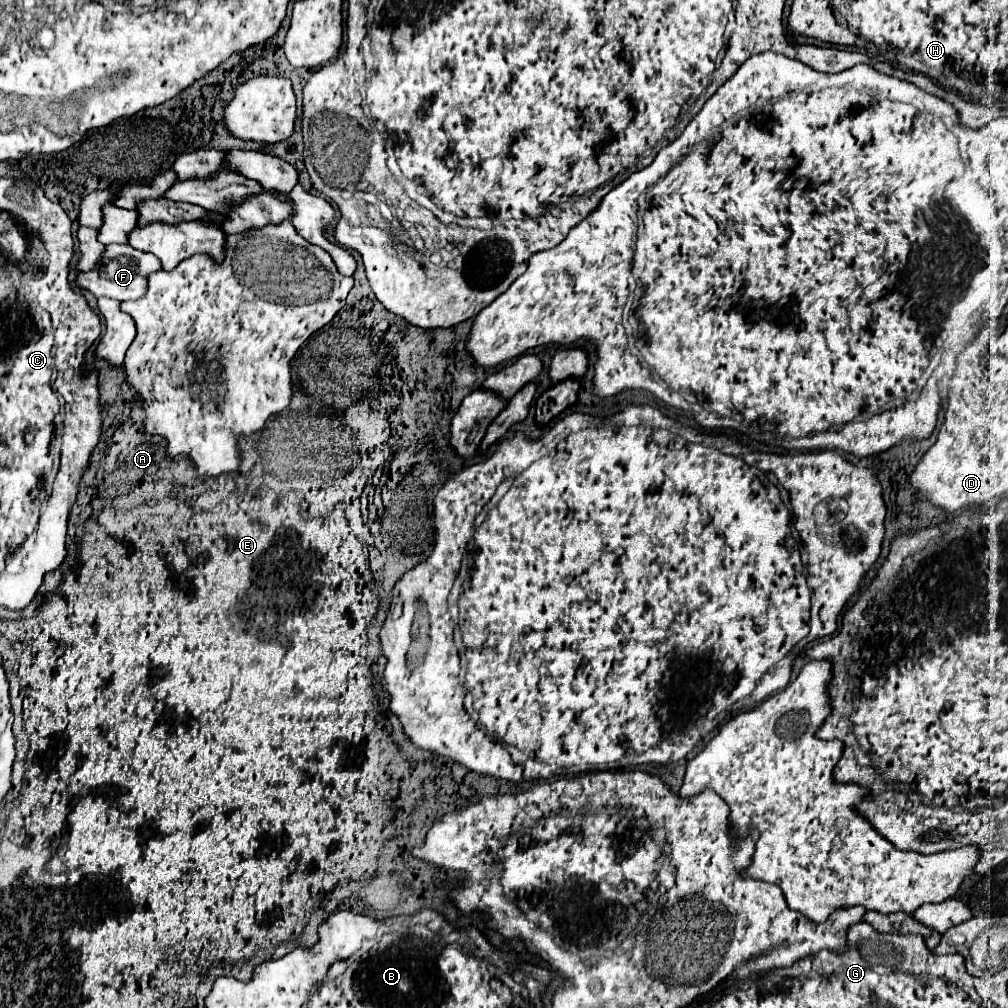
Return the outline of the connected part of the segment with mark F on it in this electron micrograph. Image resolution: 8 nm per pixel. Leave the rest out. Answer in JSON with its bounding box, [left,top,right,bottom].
[76,245,162,301]

